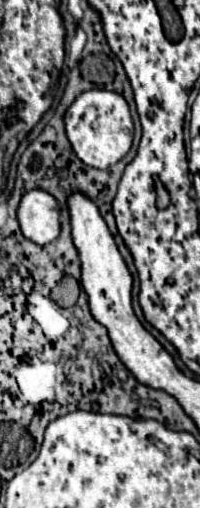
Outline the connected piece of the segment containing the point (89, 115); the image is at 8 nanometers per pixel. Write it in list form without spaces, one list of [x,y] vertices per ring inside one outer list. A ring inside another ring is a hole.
[[[87,90],[75,98],[65,114],[67,138],[79,156],[91,168],[109,168],[119,162],[131,148],[133,140],[133,120],[125,98],[109,90]]]

